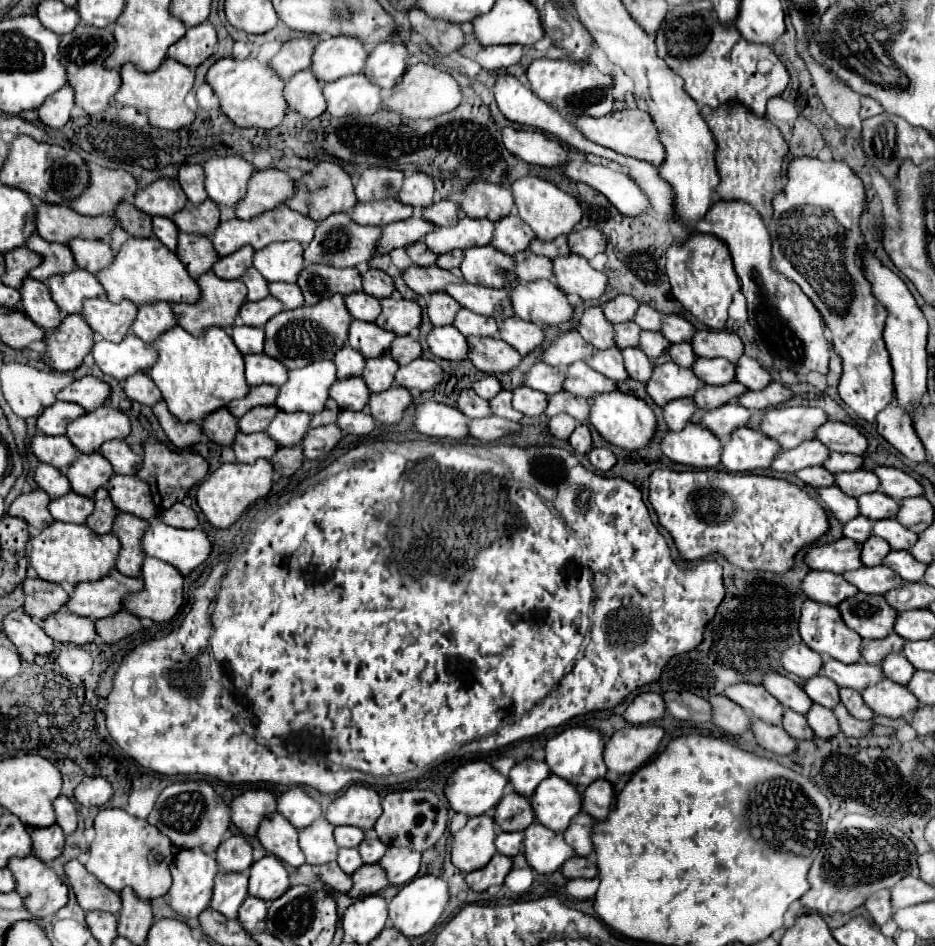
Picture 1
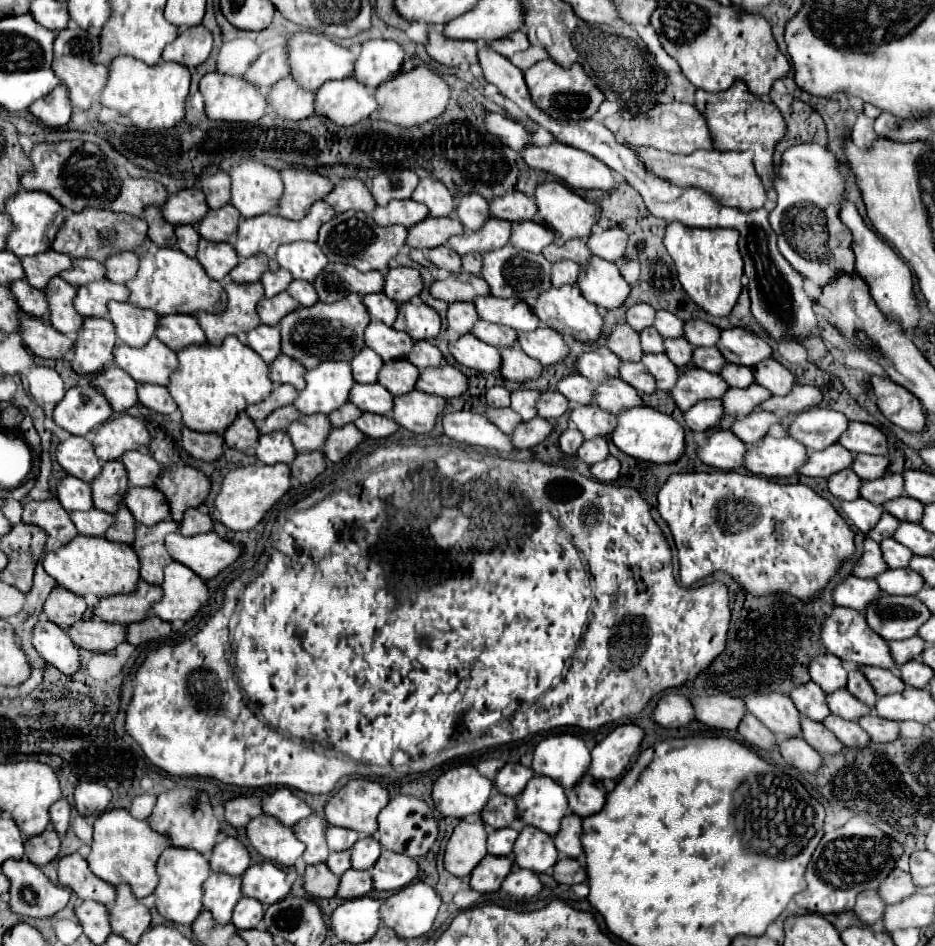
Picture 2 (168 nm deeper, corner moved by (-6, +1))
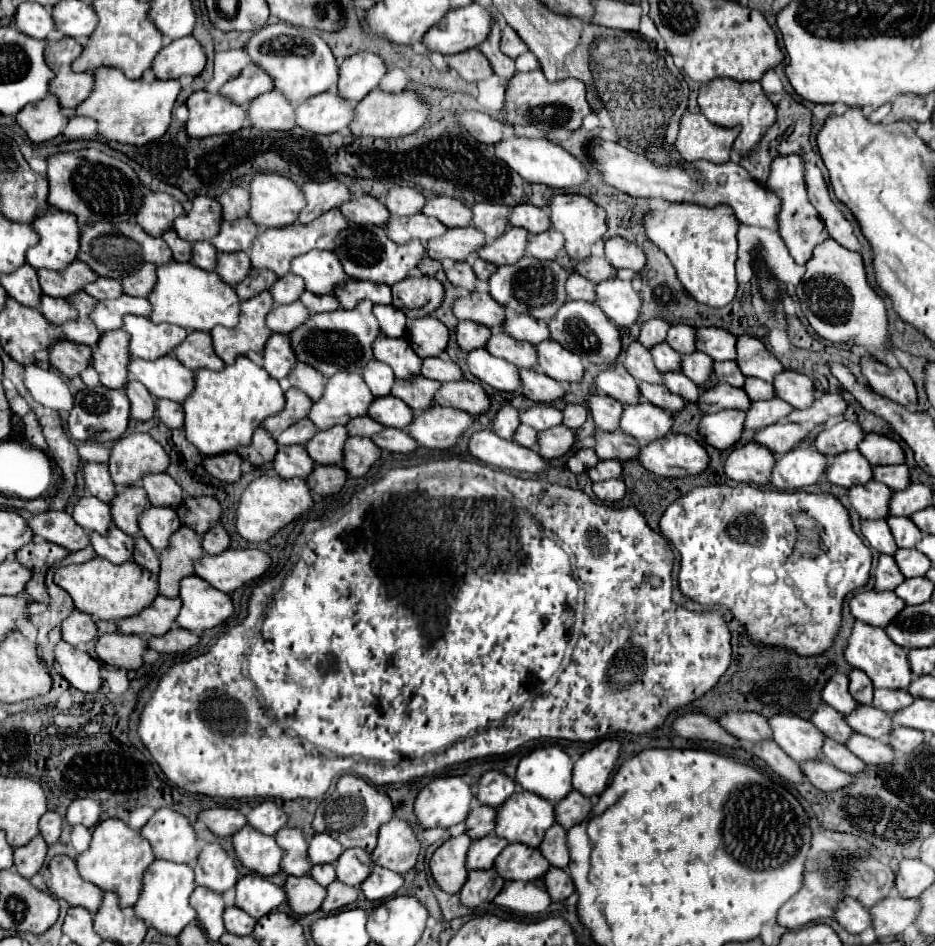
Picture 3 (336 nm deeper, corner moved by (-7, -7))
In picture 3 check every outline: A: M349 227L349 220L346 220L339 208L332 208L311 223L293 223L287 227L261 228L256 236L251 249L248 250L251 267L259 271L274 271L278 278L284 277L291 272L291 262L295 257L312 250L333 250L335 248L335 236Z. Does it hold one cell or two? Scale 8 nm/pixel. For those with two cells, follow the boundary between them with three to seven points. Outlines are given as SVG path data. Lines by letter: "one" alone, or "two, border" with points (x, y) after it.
A: one

